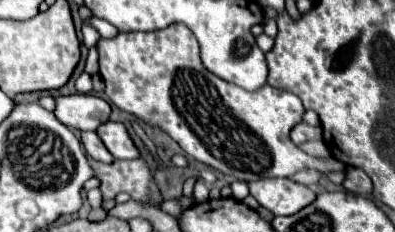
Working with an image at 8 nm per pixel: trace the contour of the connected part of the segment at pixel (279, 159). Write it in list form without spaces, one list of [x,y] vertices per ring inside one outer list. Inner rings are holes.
[[[173,23],[159,31],[133,31],[133,33],[119,33],[113,39],[99,39],[97,43],[99,51],[99,67],[101,77],[105,81],[105,95],[123,111],[157,125],[161,131],[165,131],[171,139],[175,139],[191,157],[205,163],[207,167],[231,175],[241,181],[255,181],[265,177],[293,177],[301,169],[319,169],[321,173],[329,171],[343,171],[345,165],[335,163],[323,163],[307,153],[303,153],[289,137],[291,129],[301,123],[305,115],[303,103],[297,99],[297,95],[291,95],[283,89],[275,87],[261,87],[259,91],[245,91],[233,83],[227,83],[219,79],[217,75],[205,71],[201,59],[199,59],[199,43],[195,35],[181,23]]]

